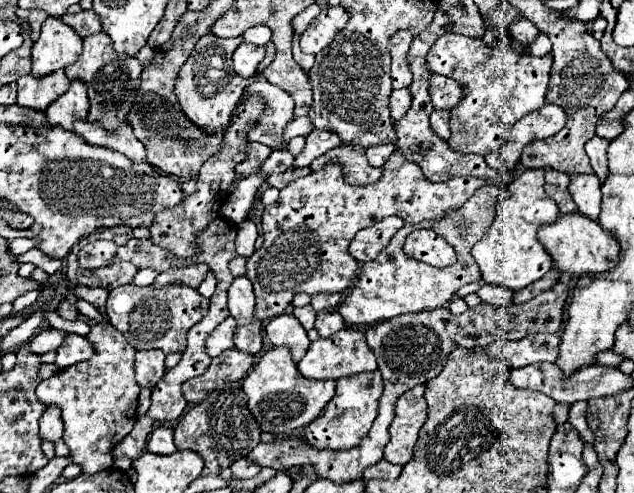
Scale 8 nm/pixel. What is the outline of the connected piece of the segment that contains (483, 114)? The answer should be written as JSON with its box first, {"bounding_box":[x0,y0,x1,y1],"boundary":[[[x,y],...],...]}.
{"bounding_box":[426,33,552,157],"boundary":[[[446,33],[430,47],[426,65],[464,87],[464,97],[450,115],[450,139],[446,143],[452,151],[486,157],[504,143],[518,119],[544,107],[552,55],[536,57],[528,53],[528,45],[518,43],[510,33],[502,35],[496,47],[488,47],[482,39]]]}

